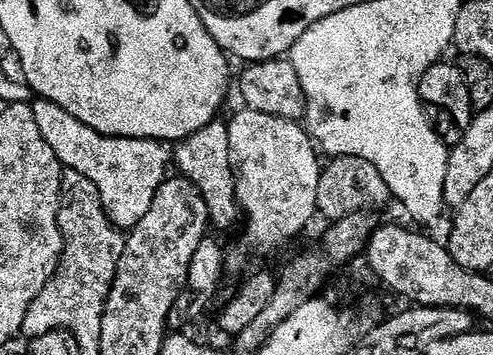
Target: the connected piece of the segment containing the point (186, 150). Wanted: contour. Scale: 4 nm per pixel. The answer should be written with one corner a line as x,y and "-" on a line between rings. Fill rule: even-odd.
217,118
198,130
192,136
179,141
174,148
174,164
178,167
179,175
184,176
206,198
208,214
213,225
220,228
232,228
236,219
241,219
240,203
236,197
236,175
232,169
230,158
230,134
228,125
223,119
-
176,148
176,152
175,152

